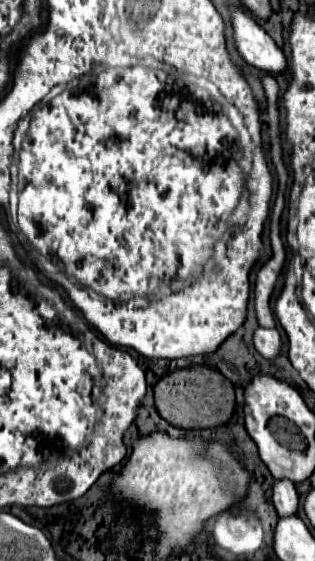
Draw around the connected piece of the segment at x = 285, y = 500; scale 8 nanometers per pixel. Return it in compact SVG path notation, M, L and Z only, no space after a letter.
M279 478L273 482L273 496L271 496L275 510L279 512L279 516L291 516L297 512L297 504L299 504L299 496L295 490L295 484L287 478Z

